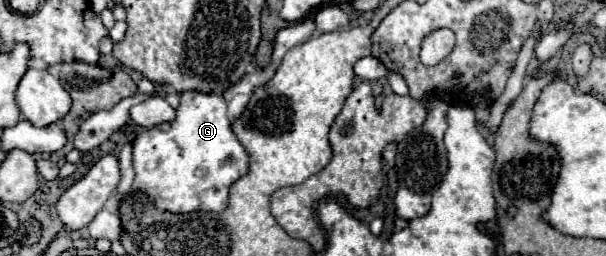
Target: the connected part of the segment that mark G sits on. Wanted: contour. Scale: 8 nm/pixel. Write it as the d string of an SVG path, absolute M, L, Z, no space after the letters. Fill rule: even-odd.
M184 92L176 120L168 132L158 128L144 130L132 142L134 160L134 184L132 192L146 192L156 208L184 214L196 210L222 212L228 206L230 186L248 172L250 156L232 132L232 122L226 114L226 102L222 96L208 96L198 92ZM196 180L204 180L206 190L198 190Z

